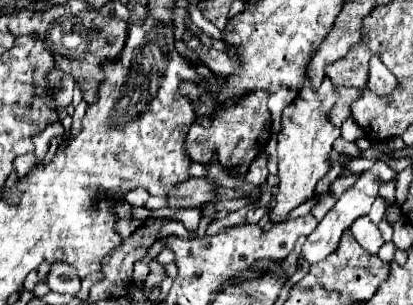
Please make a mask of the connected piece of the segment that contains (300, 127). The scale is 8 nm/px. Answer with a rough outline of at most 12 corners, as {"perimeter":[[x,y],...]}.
{"perimeter":[[305,76],[281,116],[273,224],[315,196],[341,130],[325,112],[337,92]]}

